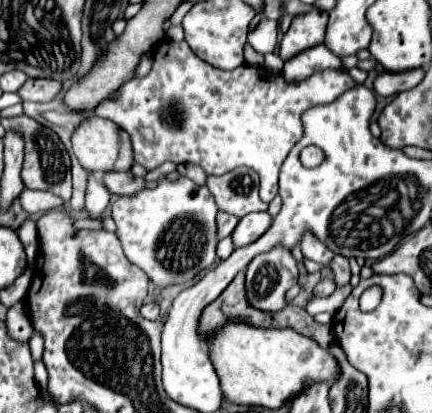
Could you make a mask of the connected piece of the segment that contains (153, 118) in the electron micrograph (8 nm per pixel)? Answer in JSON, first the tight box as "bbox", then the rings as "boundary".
{"bbox":[95,42,357,202],"boundary":[[[163,42],[157,48],[157,56],[159,58],[153,60],[153,68],[145,78],[131,78],[129,82],[125,82],[117,92],[117,100],[101,102],[95,114],[113,120],[119,128],[131,134],[135,162],[139,162],[147,170],[153,170],[167,160],[175,164],[197,164],[209,176],[221,176],[235,166],[247,166],[261,176],[263,202],[271,202],[277,196],[281,164],[287,158],[289,150],[303,136],[303,112],[311,106],[335,102],[339,94],[357,86],[349,72],[341,70],[323,70],[299,84],[289,84],[281,74],[267,72],[265,68],[249,64],[241,64],[235,70],[215,70],[215,66],[197,58],[187,42]]]}

